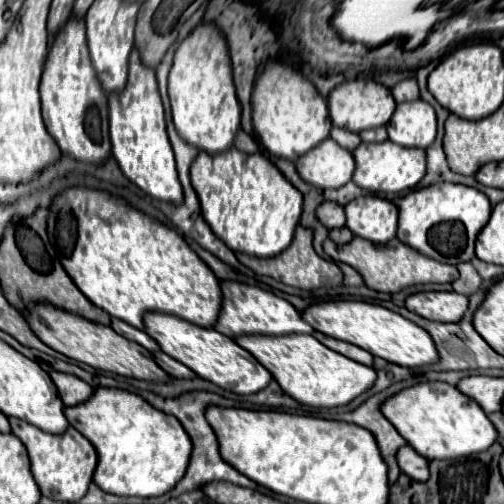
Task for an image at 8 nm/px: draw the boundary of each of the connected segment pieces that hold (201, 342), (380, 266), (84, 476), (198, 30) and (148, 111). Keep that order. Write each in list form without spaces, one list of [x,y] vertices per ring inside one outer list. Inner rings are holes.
[[[146,312],[144,332],[148,332],[148,336],[152,336],[158,342],[160,350],[164,350],[168,356],[186,364],[194,374],[214,382],[224,390],[236,394],[254,394],[266,388],[272,380],[272,376],[268,376],[268,370],[260,368],[260,364],[256,364],[256,360],[252,360],[252,356],[248,356],[244,348],[240,348],[232,338],[222,336],[214,328],[202,328],[164,312]]]
[[[352,238],[348,244],[338,246],[332,240],[324,242],[324,252],[334,260],[334,262],[344,262],[350,264],[352,268],[356,268],[360,272],[360,276],[364,278],[366,286],[376,290],[376,292],[400,292],[406,286],[412,284],[426,284],[426,282],[454,282],[458,278],[458,270],[456,266],[450,264],[442,264],[438,260],[432,260],[428,256],[422,256],[418,250],[402,244],[398,238],[394,238],[388,244],[372,244],[364,238]]]
[[[8,420],[12,434],[20,438],[30,456],[30,472],[42,492],[52,500],[76,502],[80,500],[88,484],[92,482],[92,474],[96,470],[96,450],[94,446],[76,430],[70,428],[64,436],[48,436],[48,432],[40,432],[40,428],[32,428],[32,424],[24,424],[24,420]]]
[[[200,22],[176,48],[168,74],[168,96],[172,118],[180,136],[208,154],[218,154],[234,144],[240,128],[240,102],[232,82],[232,66],[224,34],[206,22]]]
[[[136,48],[132,50],[130,56],[128,88],[124,88],[120,96],[108,96],[108,104],[110,104],[110,144],[112,154],[120,164],[120,170],[146,194],[158,200],[178,204],[182,200],[182,186],[174,164],[174,152],[166,136],[164,108],[158,94],[156,76],[152,68],[140,62]]]

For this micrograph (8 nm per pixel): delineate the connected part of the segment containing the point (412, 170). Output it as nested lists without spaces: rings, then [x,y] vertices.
[[[392,140],[384,142],[362,142],[354,152],[356,170],[352,176],[352,182],[368,192],[380,192],[380,194],[396,194],[414,188],[422,176],[426,174],[426,152],[416,148],[404,148],[394,144]]]

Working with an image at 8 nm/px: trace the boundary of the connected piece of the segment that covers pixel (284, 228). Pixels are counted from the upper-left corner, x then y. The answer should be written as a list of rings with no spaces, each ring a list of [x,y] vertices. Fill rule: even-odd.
[[[234,146],[224,156],[204,156],[204,152],[198,152],[190,168],[190,180],[200,198],[204,220],[234,252],[270,258],[292,242],[302,214],[302,196],[260,152],[244,154]]]

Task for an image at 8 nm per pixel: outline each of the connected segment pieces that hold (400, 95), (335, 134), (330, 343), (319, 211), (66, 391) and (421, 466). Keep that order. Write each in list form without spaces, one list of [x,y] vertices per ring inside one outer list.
[[[406,78],[400,80],[398,84],[392,86],[392,96],[396,102],[404,102],[404,100],[416,100],[418,96],[418,84],[414,78]]]
[[[332,128],[332,138],[340,144],[340,146],[344,146],[344,148],[348,148],[348,150],[352,150],[352,148],[356,148],[362,140],[360,140],[360,136],[358,134],[352,134],[352,132],[344,132],[342,128]]]
[[[314,332],[314,336],[316,336],[324,346],[328,346],[328,348],[340,352],[342,356],[352,358],[352,360],[356,360],[356,362],[360,362],[360,364],[372,366],[374,356],[372,356],[370,352],[366,352],[366,350],[362,350],[362,348],[358,348],[358,346],[352,346],[352,344],[348,344],[348,342],[340,342],[340,340],[336,340],[336,338],[324,336],[324,334],[320,334],[320,332]]]
[[[326,200],[324,204],[320,204],[320,208],[316,208],[316,216],[326,228],[342,228],[346,224],[344,208],[336,202]]]
[[[52,370],[50,378],[56,384],[58,396],[64,402],[64,406],[76,406],[76,404],[84,402],[94,392],[84,380],[80,380],[78,376],[72,376],[72,374]]]
[[[410,446],[400,448],[400,452],[396,452],[396,460],[400,470],[408,474],[412,480],[418,480],[418,482],[428,480],[428,460],[422,458],[414,448]]]

